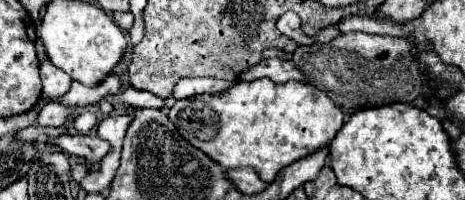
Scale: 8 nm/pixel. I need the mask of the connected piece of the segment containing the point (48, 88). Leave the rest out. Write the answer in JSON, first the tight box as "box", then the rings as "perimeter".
{"box":[41,60,71,102],"perimeter":[[[45,60],[41,64],[41,80],[43,80],[43,92],[41,92],[41,100],[49,100],[49,102],[57,102],[61,100],[69,88],[71,88],[71,78],[67,74],[63,74],[57,66],[51,64],[51,60]]]}

